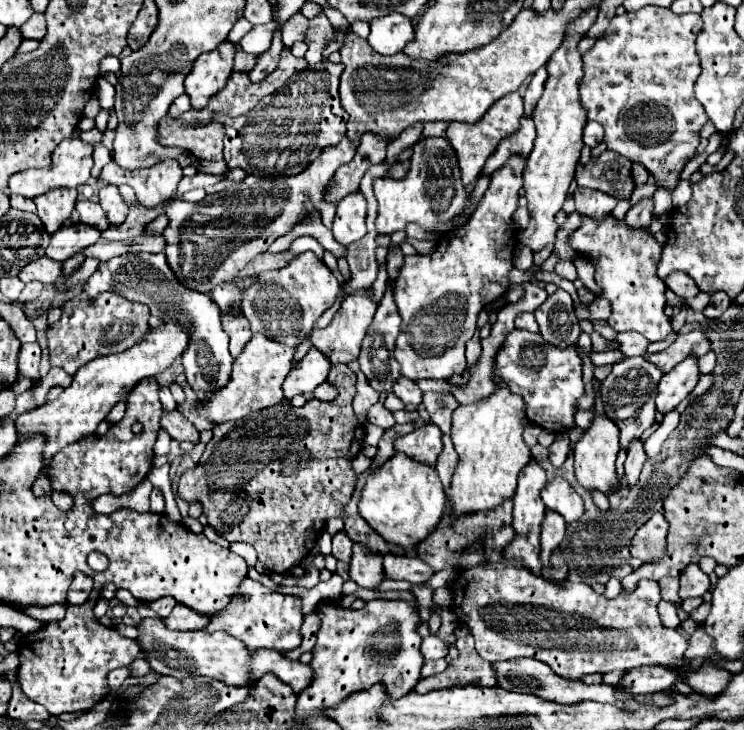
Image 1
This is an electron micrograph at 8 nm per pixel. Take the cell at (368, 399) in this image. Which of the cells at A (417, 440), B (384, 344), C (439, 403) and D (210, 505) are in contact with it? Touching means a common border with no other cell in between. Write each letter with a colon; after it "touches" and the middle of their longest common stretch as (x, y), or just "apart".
A: apart
B: touches (369, 384)
C: apart
D: touches (355, 414)

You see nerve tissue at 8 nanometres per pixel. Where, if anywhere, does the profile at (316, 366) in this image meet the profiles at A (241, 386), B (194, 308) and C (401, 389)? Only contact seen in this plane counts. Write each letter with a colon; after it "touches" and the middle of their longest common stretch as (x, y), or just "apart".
A: touches (282, 383)
B: apart
C: apart

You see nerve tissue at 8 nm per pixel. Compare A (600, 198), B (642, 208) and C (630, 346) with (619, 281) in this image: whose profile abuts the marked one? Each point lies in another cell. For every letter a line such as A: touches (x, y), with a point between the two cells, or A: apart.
A: touches (596, 220)
B: touches (632, 227)
C: touches (638, 332)

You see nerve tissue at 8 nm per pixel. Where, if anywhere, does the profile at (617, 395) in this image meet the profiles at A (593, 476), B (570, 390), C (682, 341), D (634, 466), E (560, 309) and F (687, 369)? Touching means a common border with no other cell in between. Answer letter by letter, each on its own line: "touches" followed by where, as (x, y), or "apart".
A: touches (617, 427)
B: apart
C: touches (656, 366)
D: touches (631, 442)
E: apart
F: touches (655, 393)

